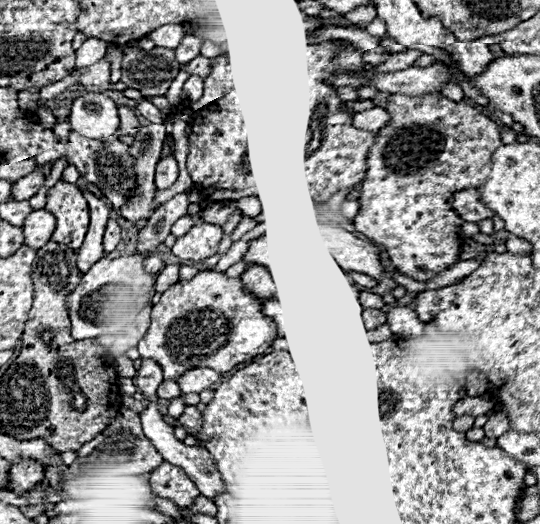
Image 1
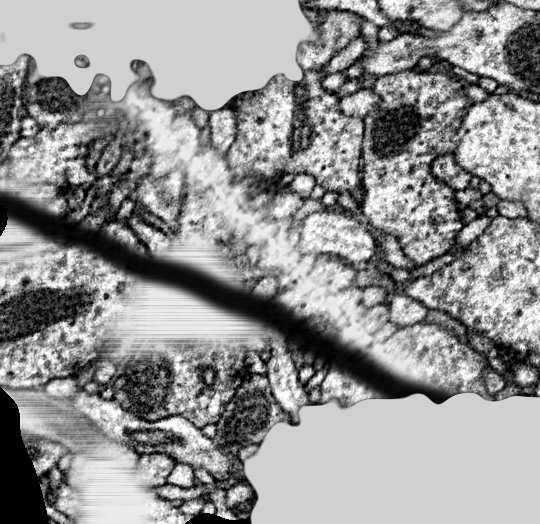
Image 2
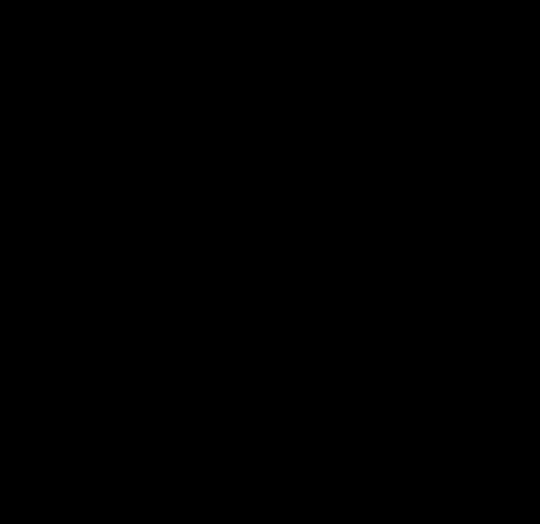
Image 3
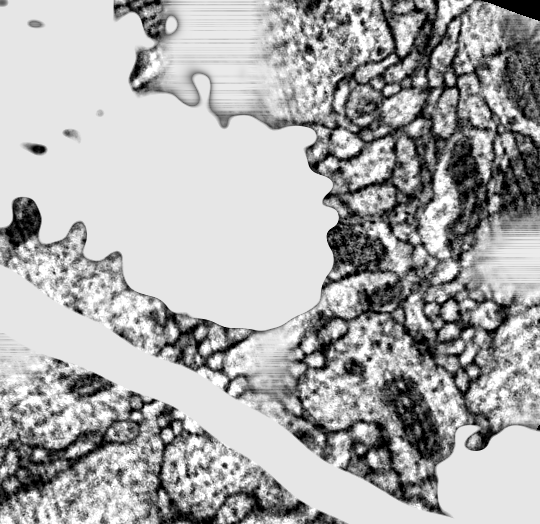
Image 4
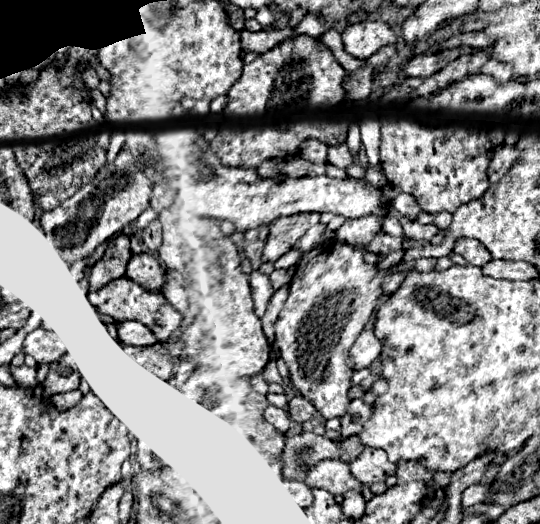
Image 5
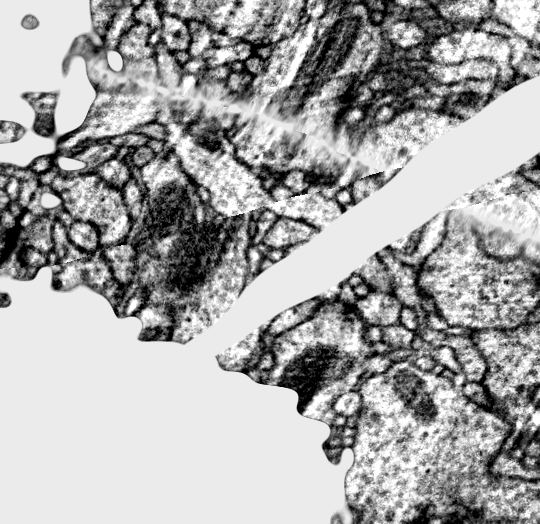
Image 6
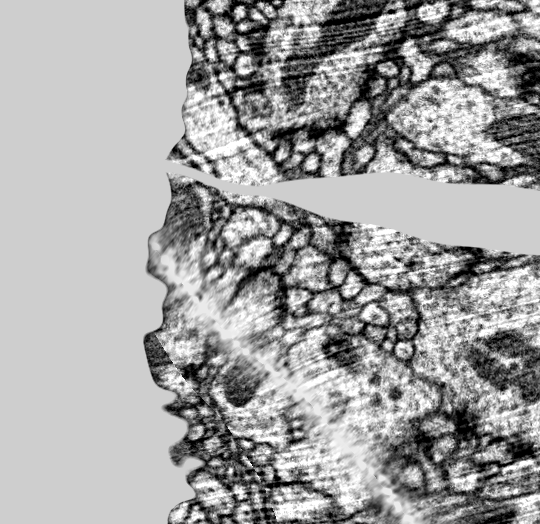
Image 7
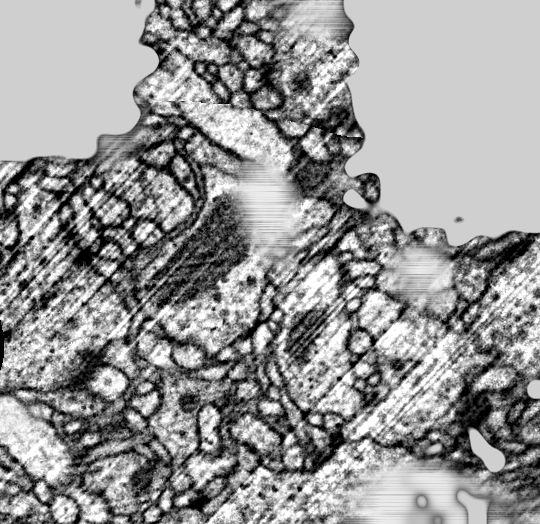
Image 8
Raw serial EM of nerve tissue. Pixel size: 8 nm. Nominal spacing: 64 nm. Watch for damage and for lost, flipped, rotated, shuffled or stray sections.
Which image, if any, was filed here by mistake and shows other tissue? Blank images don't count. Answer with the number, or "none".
none

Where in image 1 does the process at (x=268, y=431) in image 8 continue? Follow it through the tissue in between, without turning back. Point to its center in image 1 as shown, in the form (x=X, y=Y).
(x=169, y=482)

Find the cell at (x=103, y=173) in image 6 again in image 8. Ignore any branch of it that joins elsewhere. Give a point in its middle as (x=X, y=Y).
(x=158, y=156)

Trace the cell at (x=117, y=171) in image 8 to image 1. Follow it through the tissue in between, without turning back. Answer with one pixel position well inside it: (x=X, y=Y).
(x=73, y=220)

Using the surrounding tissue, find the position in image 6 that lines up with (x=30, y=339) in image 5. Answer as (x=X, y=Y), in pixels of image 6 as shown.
(x=21, y=184)

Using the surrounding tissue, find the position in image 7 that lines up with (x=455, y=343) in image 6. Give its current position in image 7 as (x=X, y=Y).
(x=384, y=301)

